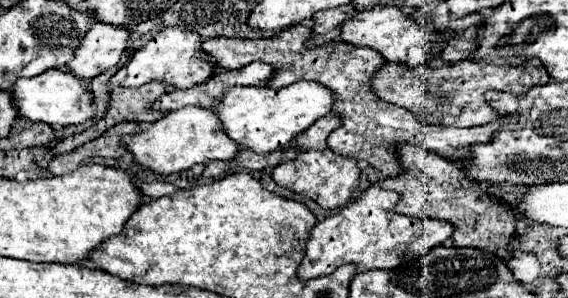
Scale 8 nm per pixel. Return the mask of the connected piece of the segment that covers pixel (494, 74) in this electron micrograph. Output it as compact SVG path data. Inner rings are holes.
M431 58L425 62L425 72L421 80L421 96L423 100L393 100L393 64L383 64L371 78L371 90L375 96L379 96L385 102L397 104L405 110L417 112L417 117L425 124L443 124L443 126L481 126L487 122L493 122L497 118L495 112L491 112L489 106L485 106L483 92L485 90L501 90L501 92L511 92L511 94L523 94L533 86L547 84L549 74L545 72L543 64L539 60L531 60L521 68L505 68L505 66L491 66L483 62L443 62L437 58ZM447 98L447 100L439 100ZM431 108L435 110L437 118L431 118Z

